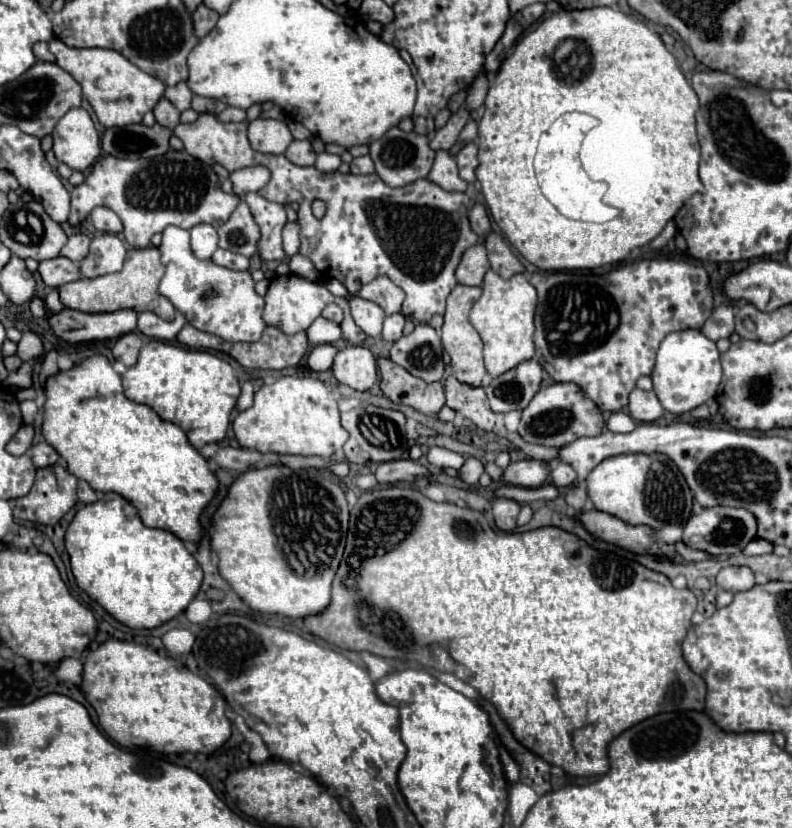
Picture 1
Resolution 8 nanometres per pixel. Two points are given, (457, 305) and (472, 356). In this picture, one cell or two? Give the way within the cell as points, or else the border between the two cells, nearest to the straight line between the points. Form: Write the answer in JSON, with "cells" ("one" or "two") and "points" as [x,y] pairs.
{"cells":"one","points":[[458,331]]}

